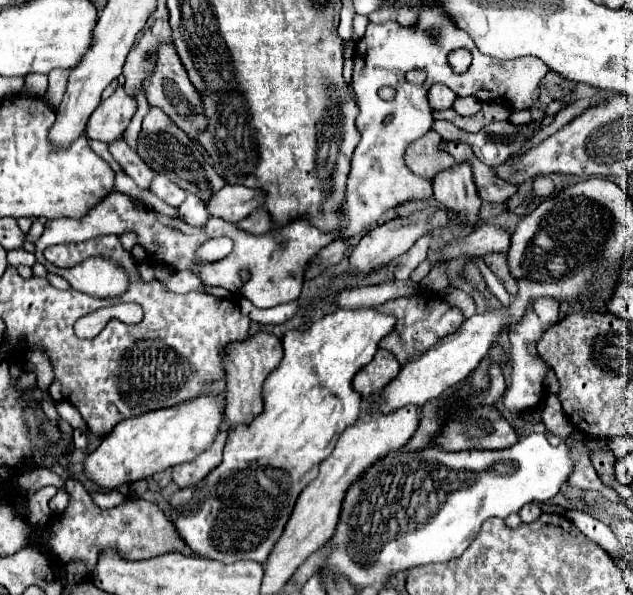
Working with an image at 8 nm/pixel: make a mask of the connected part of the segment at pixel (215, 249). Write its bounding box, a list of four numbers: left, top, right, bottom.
[196,237,234,263]

